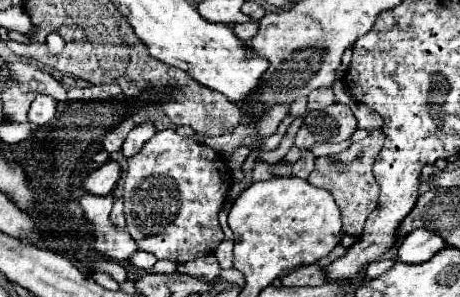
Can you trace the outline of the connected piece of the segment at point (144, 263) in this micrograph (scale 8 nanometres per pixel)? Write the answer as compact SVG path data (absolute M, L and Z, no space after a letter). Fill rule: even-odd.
M136 249L136 251L134 251L134 255L132 255L128 261L130 261L132 265L136 265L138 269L150 271L158 259L156 259L152 253L146 253L146 251L140 251L140 249Z

